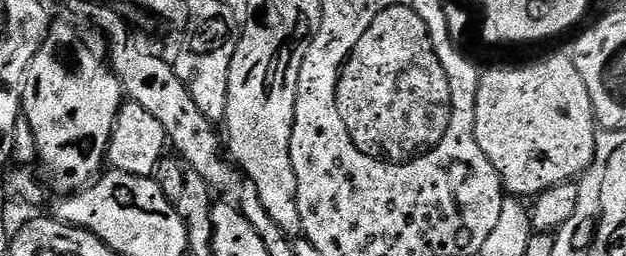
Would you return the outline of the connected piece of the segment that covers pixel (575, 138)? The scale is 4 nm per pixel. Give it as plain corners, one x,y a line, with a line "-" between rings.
572,57
549,58
534,66
518,70
489,70
480,75
477,84
475,132
479,148
497,169
502,187
510,195
540,196
554,188
564,187
573,177
584,175
593,163
599,127
593,116
591,96
583,76
575,68

